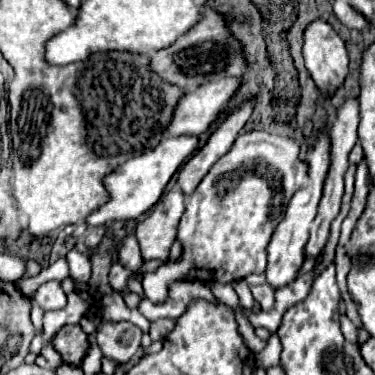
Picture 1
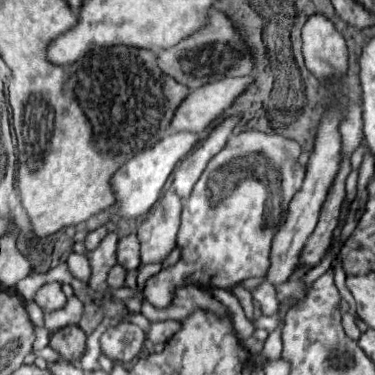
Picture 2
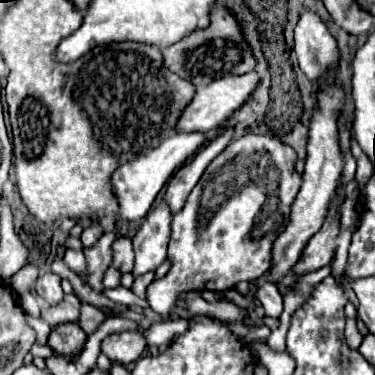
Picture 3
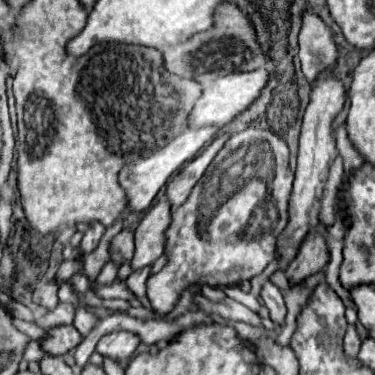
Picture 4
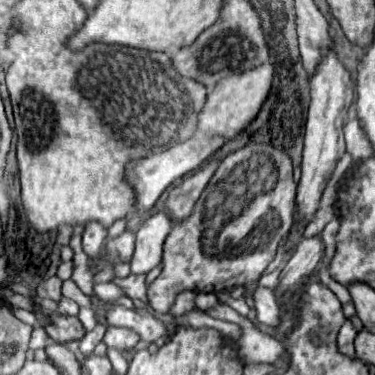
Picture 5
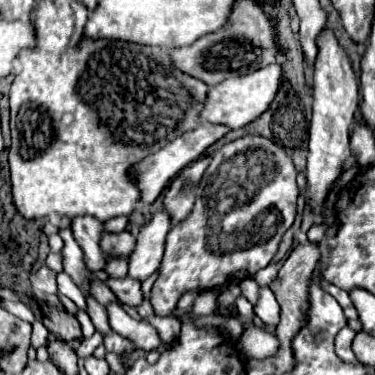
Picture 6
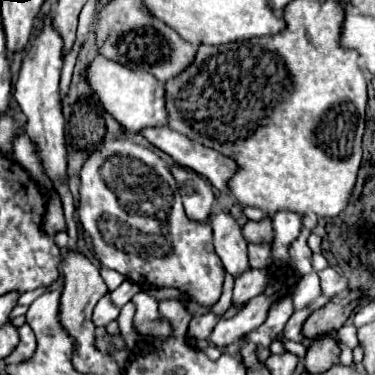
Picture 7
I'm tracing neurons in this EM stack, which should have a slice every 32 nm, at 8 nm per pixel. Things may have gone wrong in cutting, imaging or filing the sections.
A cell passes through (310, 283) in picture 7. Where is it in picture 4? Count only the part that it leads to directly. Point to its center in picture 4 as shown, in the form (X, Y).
(66, 295)

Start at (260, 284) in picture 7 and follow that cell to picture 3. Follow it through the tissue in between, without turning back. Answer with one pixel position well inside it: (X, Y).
(139, 288)

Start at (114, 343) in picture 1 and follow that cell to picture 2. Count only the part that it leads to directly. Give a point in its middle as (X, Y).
(122, 344)

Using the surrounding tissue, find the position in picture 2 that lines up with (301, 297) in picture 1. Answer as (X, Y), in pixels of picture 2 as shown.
(301, 296)

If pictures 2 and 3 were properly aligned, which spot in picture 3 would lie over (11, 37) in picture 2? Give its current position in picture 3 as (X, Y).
(13, 40)

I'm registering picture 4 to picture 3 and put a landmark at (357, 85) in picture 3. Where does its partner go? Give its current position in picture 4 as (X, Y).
(354, 89)

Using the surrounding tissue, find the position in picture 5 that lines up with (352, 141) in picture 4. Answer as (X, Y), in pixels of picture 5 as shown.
(361, 137)

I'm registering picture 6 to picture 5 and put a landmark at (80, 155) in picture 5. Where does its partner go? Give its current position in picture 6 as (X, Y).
(74, 160)

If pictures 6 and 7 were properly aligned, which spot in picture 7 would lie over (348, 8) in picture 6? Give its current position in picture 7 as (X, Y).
(26, 14)

